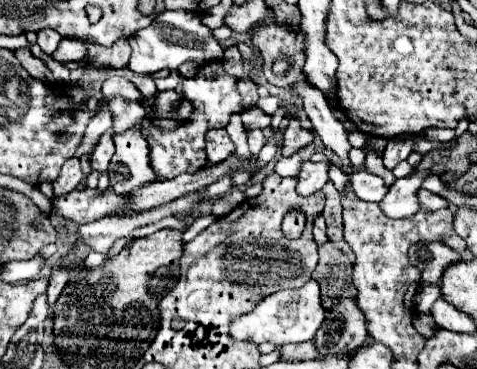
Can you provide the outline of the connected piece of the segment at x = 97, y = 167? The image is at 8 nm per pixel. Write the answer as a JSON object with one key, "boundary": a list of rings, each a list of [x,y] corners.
{"boundary":[[[104,133],[94,149],[94,153],[90,155],[90,165],[94,171],[98,173],[106,173],[108,169],[108,163],[114,155],[114,141],[112,141],[112,135],[110,133]]]}

